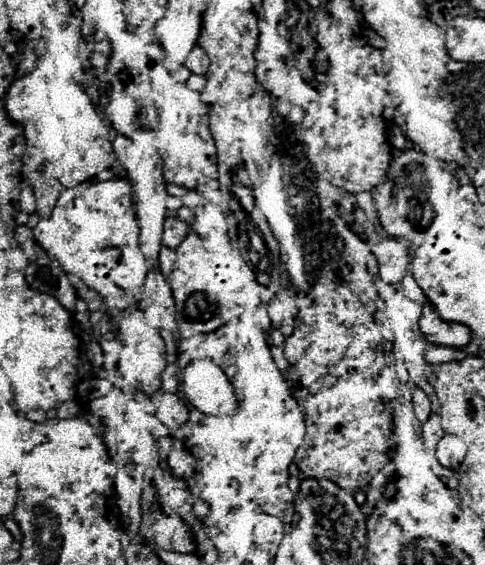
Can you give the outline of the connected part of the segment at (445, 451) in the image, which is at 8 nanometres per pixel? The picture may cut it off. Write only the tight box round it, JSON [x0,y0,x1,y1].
[436,434,468,470]

